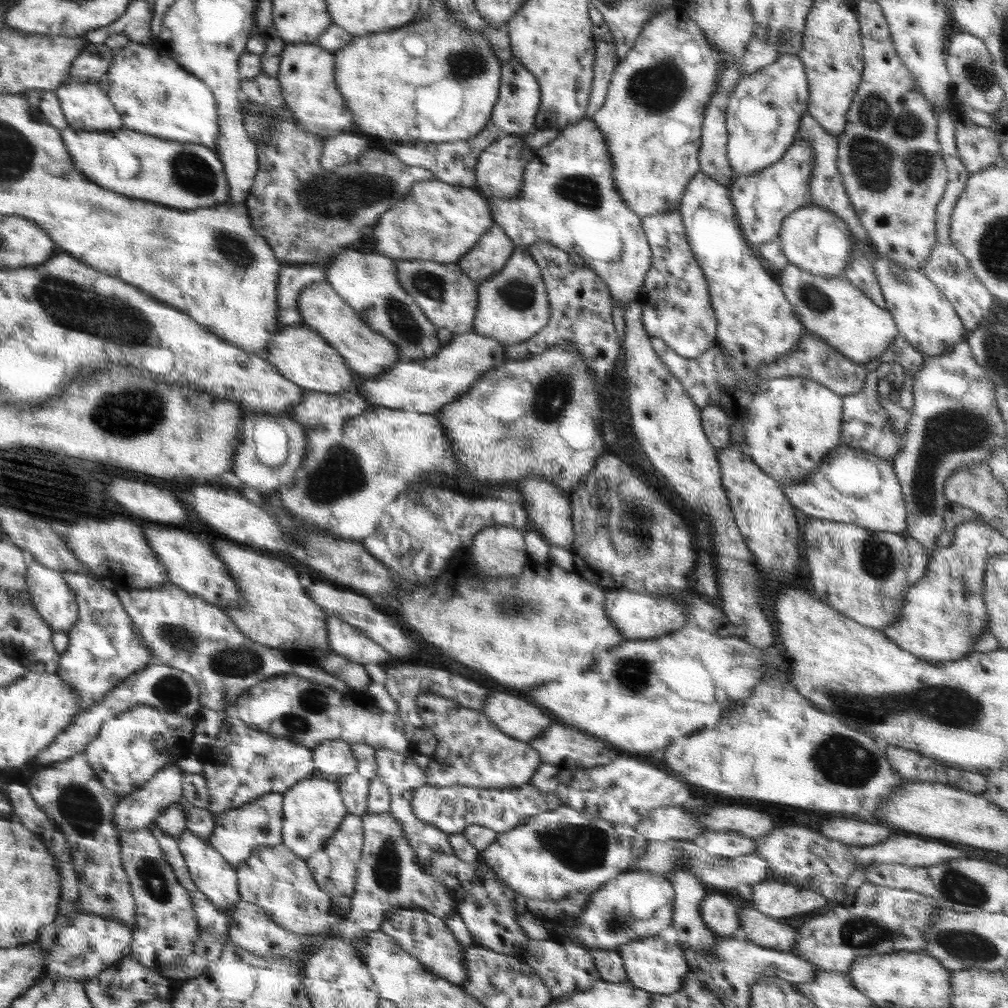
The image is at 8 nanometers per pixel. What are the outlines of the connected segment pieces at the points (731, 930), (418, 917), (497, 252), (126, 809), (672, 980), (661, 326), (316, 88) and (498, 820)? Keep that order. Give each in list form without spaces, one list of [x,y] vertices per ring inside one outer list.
[[[710,893],[700,904],[705,924],[720,937],[735,938],[740,934],[740,917],[736,906],[723,894]]]
[[[394,908],[386,914],[386,920],[382,920],[379,931],[390,936],[399,948],[410,953],[410,956],[418,959],[435,975],[457,985],[468,982],[468,969],[464,965],[462,944],[456,940],[446,921],[441,918],[420,908]]]
[[[493,223],[478,240],[478,244],[456,263],[477,286],[480,286],[504,268],[514,249],[512,239],[506,235],[502,227]]]
[[[176,763],[166,765],[143,787],[132,791],[129,795],[122,796],[114,812],[117,834],[121,836],[124,831],[136,831],[141,828],[148,829],[154,820],[158,819],[172,804],[183,800],[182,789],[183,773]]]
[[[651,937],[630,944],[622,944],[617,950],[622,957],[628,982],[643,991],[662,995],[674,994],[674,992],[678,992],[679,988],[682,988],[685,979],[688,978],[690,967],[682,947],[665,942],[661,937]]]
[[[676,210],[641,217],[652,251],[652,264],[644,278],[637,302],[643,310],[643,326],[650,337],[661,338],[676,355],[686,359],[702,356],[717,340],[717,321],[708,281],[694,259],[686,239],[681,213]]]
[[[286,43],[280,57],[282,60],[276,77],[282,88],[284,106],[298,128],[320,136],[320,140],[348,133],[350,128],[354,128],[354,115],[344,105],[344,98],[336,87],[333,51],[314,43]]]
[[[530,784],[508,789],[480,789],[475,787],[422,786],[413,793],[411,806],[419,820],[446,834],[461,833],[471,825],[484,826],[497,833],[524,825],[532,816],[561,806],[555,792],[545,794]]]

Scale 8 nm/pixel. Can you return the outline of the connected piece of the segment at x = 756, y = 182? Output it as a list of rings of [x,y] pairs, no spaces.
[[[796,140],[786,154],[768,168],[749,175],[735,177],[728,186],[739,227],[750,246],[774,241],[780,232],[783,220],[790,212],[812,206],[810,176],[814,170],[814,151],[808,141]]]

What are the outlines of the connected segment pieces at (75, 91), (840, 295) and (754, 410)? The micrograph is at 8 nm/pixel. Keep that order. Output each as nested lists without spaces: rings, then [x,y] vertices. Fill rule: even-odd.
[[[72,81],[62,84],[55,93],[61,100],[62,112],[65,113],[68,127],[113,132],[125,128],[121,113],[117,111],[113,101],[109,98],[109,94],[105,92],[100,83],[77,83]]]
[[[789,264],[781,269],[778,283],[805,329],[853,362],[866,363],[881,356],[899,335],[892,314],[879,308],[842,276],[816,276]]]
[[[790,376],[764,379],[758,384],[750,404],[749,417],[733,432],[743,437],[747,452],[777,483],[802,484],[808,474],[841,442],[842,395],[822,383]]]

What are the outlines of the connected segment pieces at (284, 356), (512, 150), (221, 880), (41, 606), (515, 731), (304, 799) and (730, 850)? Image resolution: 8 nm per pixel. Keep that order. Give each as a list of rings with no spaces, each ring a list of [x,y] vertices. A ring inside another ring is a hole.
[[[306,326],[287,327],[278,332],[268,344],[263,357],[288,380],[310,391],[334,394],[350,391],[357,375],[345,364],[343,357],[312,329]]]
[[[505,134],[504,138],[494,140],[478,158],[476,164],[476,189],[484,196],[496,196],[498,198],[518,198],[522,190],[522,174],[526,164],[532,160],[534,150],[528,148],[520,134]]]
[[[184,831],[177,844],[186,862],[192,882],[200,892],[207,896],[207,899],[221,912],[227,915],[236,908],[240,901],[238,892],[237,872],[233,865],[224,860],[223,857],[208,843],[207,840],[195,836],[190,831]]]
[[[35,562],[26,570],[26,583],[34,609],[52,632],[67,631],[78,620],[78,605],[62,572]]]
[[[504,692],[490,694],[481,710],[502,732],[525,742],[534,740],[552,726],[552,720],[538,705]]]
[[[315,774],[300,780],[283,793],[283,844],[290,848],[291,852],[307,860],[325,847],[346,816],[347,811],[337,779],[325,780]]]
[[[705,830],[696,838],[696,845],[707,854],[728,859],[736,859],[756,853],[755,839],[736,831]]]

